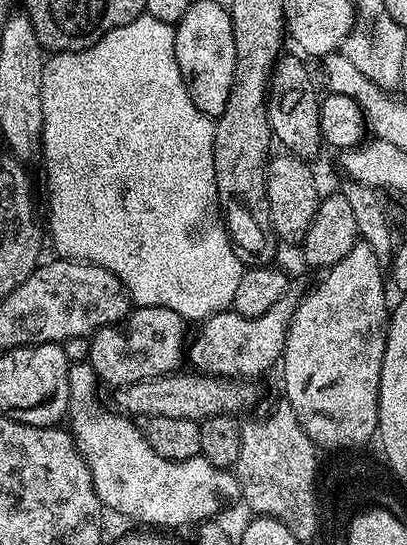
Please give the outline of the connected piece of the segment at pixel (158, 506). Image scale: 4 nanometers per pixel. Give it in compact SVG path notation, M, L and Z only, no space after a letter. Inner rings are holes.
M89 362L71 363L68 374L68 390L70 406L68 409L68 431L74 437L78 453L84 458L88 470L92 474L92 486L100 498L103 509L119 512L130 520L139 520L142 524L163 524L166 528L178 528L181 524L197 525L199 522L214 518L221 508L226 508L242 495L242 487L238 485L238 477L231 469L214 468L203 456L188 458L184 461L170 461L162 458L149 445L145 431L138 428L131 417L105 408L98 401L100 381Z

